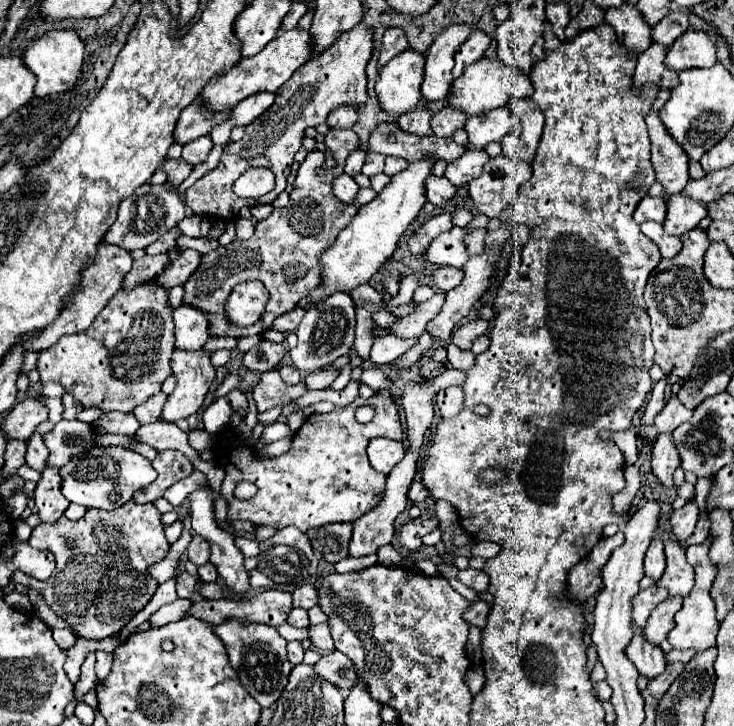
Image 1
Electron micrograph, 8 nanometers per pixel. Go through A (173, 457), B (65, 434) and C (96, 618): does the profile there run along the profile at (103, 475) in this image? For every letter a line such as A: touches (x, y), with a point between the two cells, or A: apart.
A: touches (150, 482)
B: touches (80, 455)
C: touches (110, 509)

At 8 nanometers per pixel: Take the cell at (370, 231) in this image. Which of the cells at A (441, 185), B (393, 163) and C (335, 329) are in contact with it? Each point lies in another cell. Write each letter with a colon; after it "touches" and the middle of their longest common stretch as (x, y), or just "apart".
A: touches (425, 187)
B: touches (400, 170)
C: touches (328, 296)

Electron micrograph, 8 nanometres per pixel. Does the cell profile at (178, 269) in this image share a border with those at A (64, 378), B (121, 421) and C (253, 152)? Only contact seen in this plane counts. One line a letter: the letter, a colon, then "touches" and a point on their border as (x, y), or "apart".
A: touches (160, 284)
B: apart
C: apart

